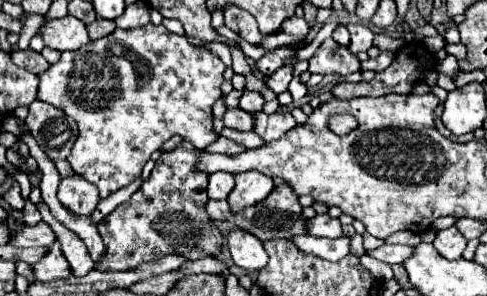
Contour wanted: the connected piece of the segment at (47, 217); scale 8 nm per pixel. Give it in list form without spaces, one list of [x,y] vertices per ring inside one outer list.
[[[43,203],[43,205],[37,205],[41,215],[43,215],[43,221],[53,227],[53,233],[57,235],[57,241],[61,243],[61,249],[63,249],[63,255],[67,257],[69,261],[69,269],[75,277],[83,277],[87,275],[89,271],[95,269],[95,263],[91,261],[89,253],[87,253],[87,247],[85,243],[81,243],[81,239],[77,235],[73,235],[73,231],[65,229],[63,223],[57,223],[57,219],[53,219],[53,215],[49,213],[48,207]]]

